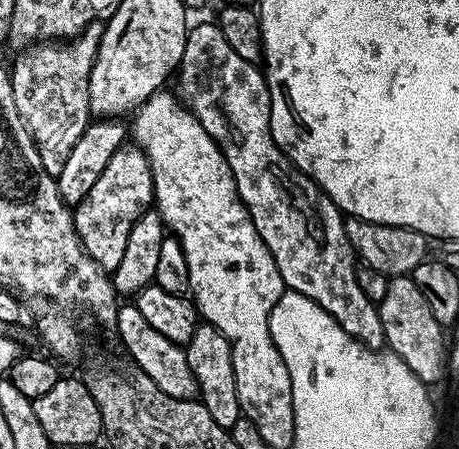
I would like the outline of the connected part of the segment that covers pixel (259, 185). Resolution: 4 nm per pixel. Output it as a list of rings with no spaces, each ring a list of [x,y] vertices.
[[[215,22],[200,23],[197,27],[195,24],[188,28],[186,49],[178,68],[179,79],[179,98],[222,149],[230,165],[230,173],[234,173],[240,200],[254,221],[254,229],[258,229],[262,241],[266,241],[266,249],[270,249],[270,257],[274,257],[274,265],[278,265],[278,273],[282,273],[285,288],[302,293],[302,297],[310,297],[310,301],[322,305],[322,309],[338,321],[346,334],[365,347],[383,348],[385,341],[380,312],[377,304],[370,302],[366,293],[362,293],[362,285],[358,285],[358,260],[350,245],[350,237],[346,237],[345,216],[310,176],[302,174],[285,157],[274,141],[270,129],[270,93],[263,70],[255,63],[242,61],[238,52],[227,43],[226,37],[222,37],[222,29]]]

